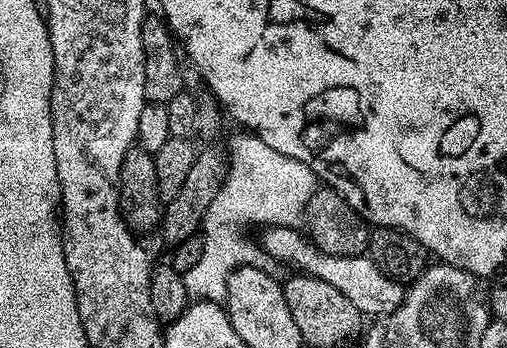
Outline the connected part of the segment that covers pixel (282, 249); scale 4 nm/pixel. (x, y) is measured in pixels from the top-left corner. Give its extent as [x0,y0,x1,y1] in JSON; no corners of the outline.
[260,225,407,318]

